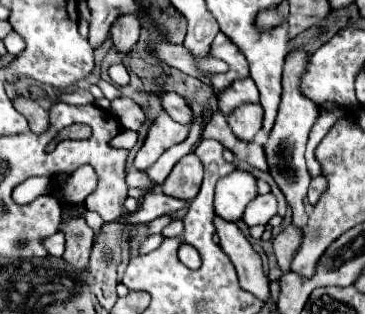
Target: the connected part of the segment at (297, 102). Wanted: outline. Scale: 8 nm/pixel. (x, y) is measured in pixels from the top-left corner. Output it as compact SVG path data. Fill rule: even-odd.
M302 50L290 52L286 56L284 74L282 74L282 88L284 88L282 102L280 102L276 124L274 124L274 128L270 132L270 138L268 138L266 146L264 146L268 164L270 164L270 174L276 180L276 184L280 186L280 190L284 192L288 204L292 206L292 212L294 212L292 222L296 226L304 226L306 218L308 218L308 214L304 210L304 204L302 204L302 200L304 200L304 196L308 192L308 184L310 184L310 176L308 176L306 162L304 162L304 150L306 150L306 142L308 142L308 132L310 132L312 124L316 122L316 118L320 116L320 106L310 102L310 100L306 100L298 90L298 74L306 66L306 60L308 60L308 56Z

